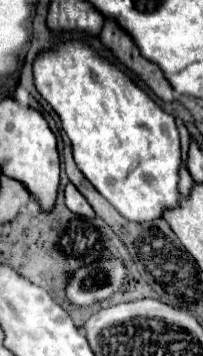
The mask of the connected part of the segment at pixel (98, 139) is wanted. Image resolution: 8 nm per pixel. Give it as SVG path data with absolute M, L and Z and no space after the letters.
M66 40L42 50L34 58L32 70L36 90L62 120L62 128L72 142L76 166L124 218L132 222L150 222L162 218L166 208L176 206L180 198L178 164L182 154L174 118L164 112L124 70L100 56L100 52L84 40Z

